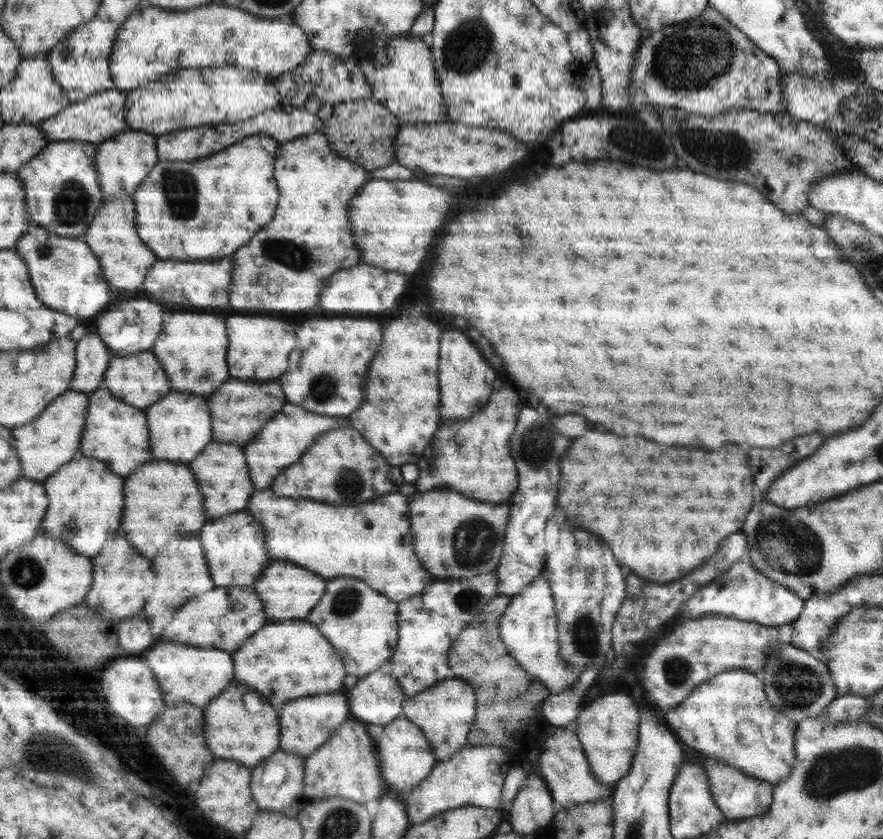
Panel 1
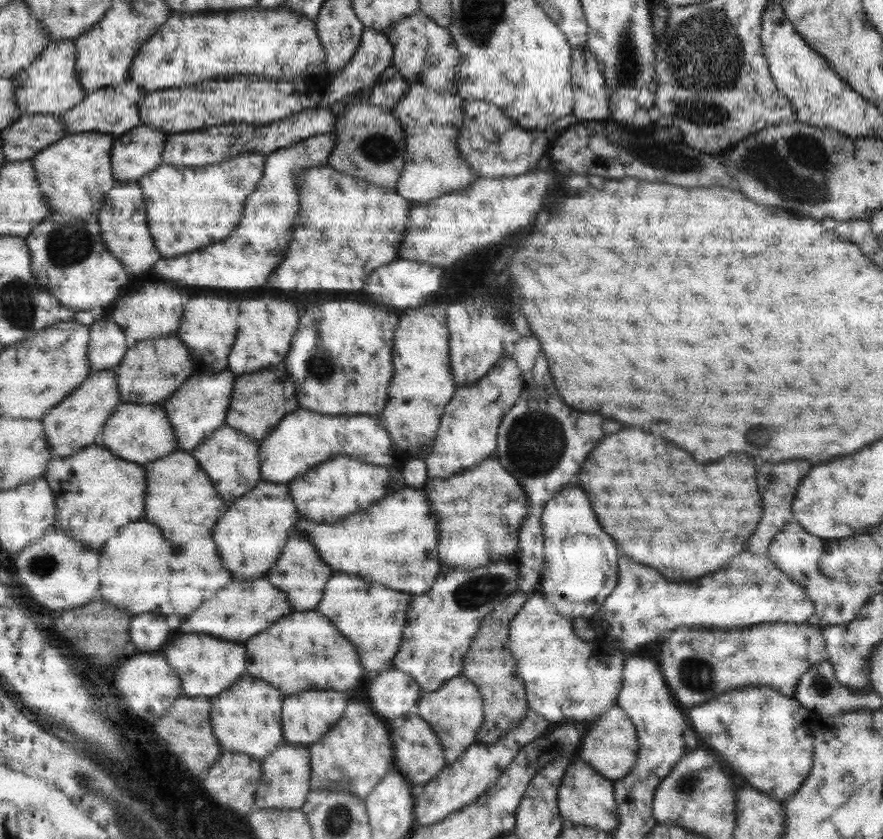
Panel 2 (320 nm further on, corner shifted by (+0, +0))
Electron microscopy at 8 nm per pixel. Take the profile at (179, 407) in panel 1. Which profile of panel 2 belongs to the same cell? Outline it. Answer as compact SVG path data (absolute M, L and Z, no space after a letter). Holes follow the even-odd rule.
M196 370L177 390L161 404L172 426L179 451L189 453L203 439L224 425L235 375L229 370L201 372Z

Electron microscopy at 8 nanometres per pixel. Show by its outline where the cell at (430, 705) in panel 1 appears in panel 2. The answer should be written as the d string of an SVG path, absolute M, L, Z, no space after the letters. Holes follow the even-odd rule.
M463 676L449 677L449 680L437 688L437 692L423 694L417 699L416 712L429 724L441 745L443 758L452 763L469 744L476 740L477 730L483 722L482 698L476 686Z

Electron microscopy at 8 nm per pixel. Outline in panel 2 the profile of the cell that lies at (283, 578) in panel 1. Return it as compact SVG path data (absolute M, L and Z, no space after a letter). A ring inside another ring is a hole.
M295 528L287 535L287 540L281 548L277 562L273 568L269 568L266 572L267 580L285 595L293 611L297 612L311 611L315 608L321 600L323 587L331 573L332 570L329 570L329 567L321 560L315 547L311 546L309 539L305 538L305 535L295 532Z

